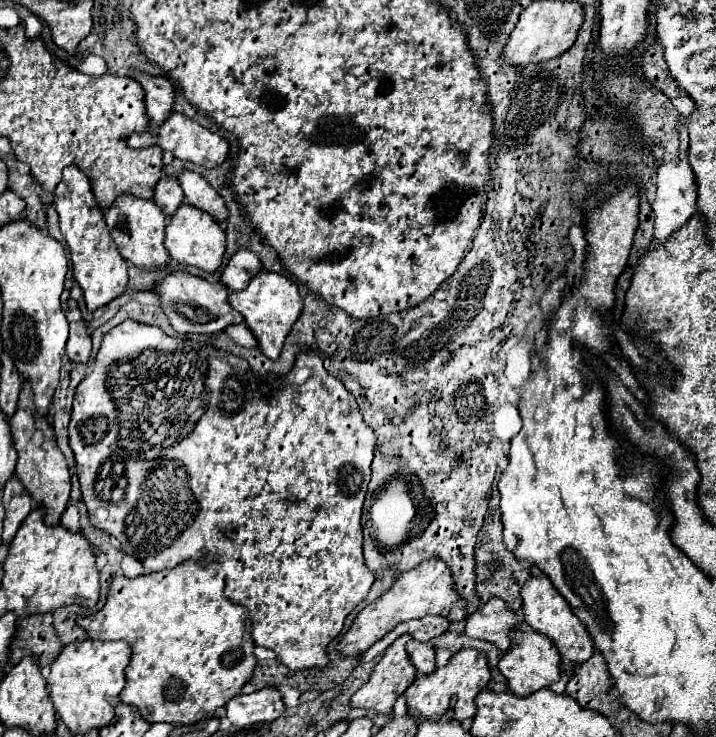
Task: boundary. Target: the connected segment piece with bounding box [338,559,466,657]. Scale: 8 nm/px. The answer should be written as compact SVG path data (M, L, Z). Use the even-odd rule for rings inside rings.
M428 559L420 563L420 567L414 567L414 571L402 573L396 583L376 601L366 605L358 617L354 619L352 627L344 635L344 639L338 643L338 653L344 657L358 657L366 653L376 641L380 641L386 633L390 633L396 625L412 619L420 619L424 615L442 615L448 621L462 621L466 615L466 603L462 601L454 591L450 571L444 561Z

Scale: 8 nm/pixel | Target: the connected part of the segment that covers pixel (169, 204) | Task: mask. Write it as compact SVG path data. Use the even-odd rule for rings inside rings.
M166 175L158 181L152 199L164 211L164 215L172 215L172 211L176 211L176 207L184 201L184 193L182 193L182 187L178 185L176 177Z

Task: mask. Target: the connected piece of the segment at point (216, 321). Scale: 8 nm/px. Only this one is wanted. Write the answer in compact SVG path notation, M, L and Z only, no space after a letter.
M176 271L156 281L152 291L160 297L160 307L178 333L218 333L232 323L242 323L242 315L230 307L228 289L222 283L210 283L190 273Z

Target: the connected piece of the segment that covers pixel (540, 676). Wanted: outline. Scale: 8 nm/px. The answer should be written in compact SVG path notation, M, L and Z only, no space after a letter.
M512 629L510 631L512 637L512 647L504 653L504 657L498 663L500 673L506 677L508 689L520 697L526 697L542 687L548 687L550 683L560 679L560 655L552 643L552 639L548 639L542 633L536 633L532 629L524 631L524 629Z

